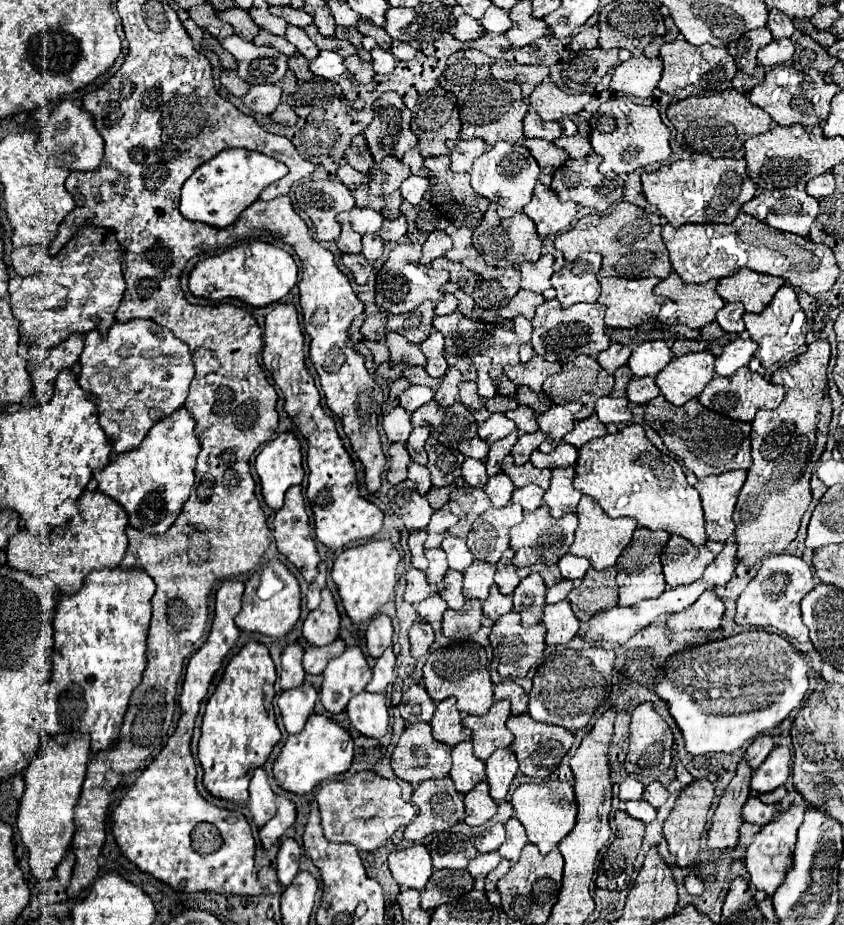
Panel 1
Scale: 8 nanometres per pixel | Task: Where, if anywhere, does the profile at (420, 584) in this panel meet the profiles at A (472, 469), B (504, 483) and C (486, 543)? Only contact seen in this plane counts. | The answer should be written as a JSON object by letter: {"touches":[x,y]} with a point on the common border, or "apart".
{"A":"apart","B":"apart","C":"apart"}

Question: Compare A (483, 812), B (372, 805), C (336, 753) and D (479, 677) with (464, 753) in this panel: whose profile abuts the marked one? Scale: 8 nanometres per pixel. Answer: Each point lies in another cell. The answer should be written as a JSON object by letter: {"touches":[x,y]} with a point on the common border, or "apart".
{"A":{"touches":[474,786]},"B":"apart","C":"apart","D":"apart"}

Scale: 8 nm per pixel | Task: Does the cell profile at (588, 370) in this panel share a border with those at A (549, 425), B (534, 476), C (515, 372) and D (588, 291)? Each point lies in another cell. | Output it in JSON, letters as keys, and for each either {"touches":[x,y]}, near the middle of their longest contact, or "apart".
{"A":{"touches":[571,401]},"B":"apart","C":{"touches":[550,376]},"D":"apart"}

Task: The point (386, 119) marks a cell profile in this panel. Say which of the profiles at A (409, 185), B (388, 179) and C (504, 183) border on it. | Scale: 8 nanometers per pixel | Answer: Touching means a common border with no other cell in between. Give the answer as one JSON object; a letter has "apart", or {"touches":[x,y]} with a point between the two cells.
{"A":"apart","B":{"touches":[389,155]},"C":"apart"}

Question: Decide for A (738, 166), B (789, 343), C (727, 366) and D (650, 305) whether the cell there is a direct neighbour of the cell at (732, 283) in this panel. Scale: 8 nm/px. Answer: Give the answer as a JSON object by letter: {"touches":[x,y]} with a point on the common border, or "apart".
{"A":"apart","B":{"touches":[759,311]},"C":"apart","D":"apart"}

